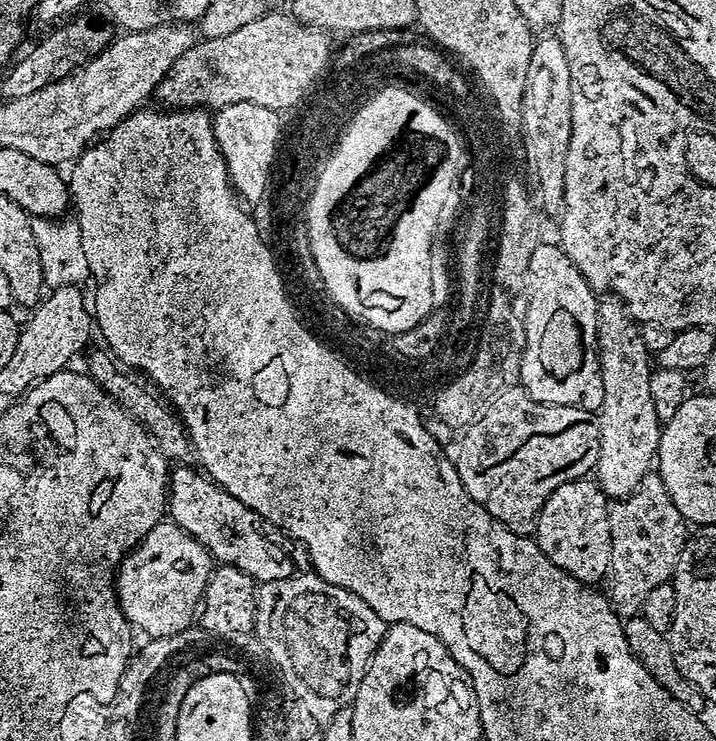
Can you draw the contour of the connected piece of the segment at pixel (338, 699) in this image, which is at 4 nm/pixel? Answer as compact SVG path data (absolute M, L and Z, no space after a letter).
M297 574L259 585L256 594L259 603L259 637L277 664L284 668L284 677L287 677L287 685L292 693L296 692L296 696L303 700L302 710L312 711L325 725L330 718L334 718L334 714L338 714L338 710L351 705L370 658L382 642L386 625L382 618L378 618L378 614L374 614L374 610L366 606L366 602L362 602L362 598L350 594L350 590L327 584L315 574L307 575Z

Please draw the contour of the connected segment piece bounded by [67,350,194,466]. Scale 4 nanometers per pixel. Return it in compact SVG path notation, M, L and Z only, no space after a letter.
M101 350L101 352L92 352L89 356L84 355L85 353L83 351L76 352L74 358L70 358L67 371L89 376L131 420L138 422L146 429L148 435L155 439L157 448L164 453L169 461L179 462L184 466L191 465L194 460L192 444L189 443L188 435L184 431L181 421L175 416L175 413L161 403L159 399L156 401L135 380L137 377L129 374L123 367L118 366L117 361L107 351Z

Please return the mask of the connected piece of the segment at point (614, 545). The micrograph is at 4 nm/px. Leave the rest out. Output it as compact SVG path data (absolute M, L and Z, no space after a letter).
M641 486L630 496L625 496L623 500L615 501L611 505L608 513L610 522L610 566L606 577L606 595L608 606L621 618L629 616L639 616L642 602L646 602L646 594L654 590L654 586L662 586L669 583L676 575L678 558L682 554L685 542L690 535L689 525L686 523L684 515L674 506L668 493L663 487L648 488Z

